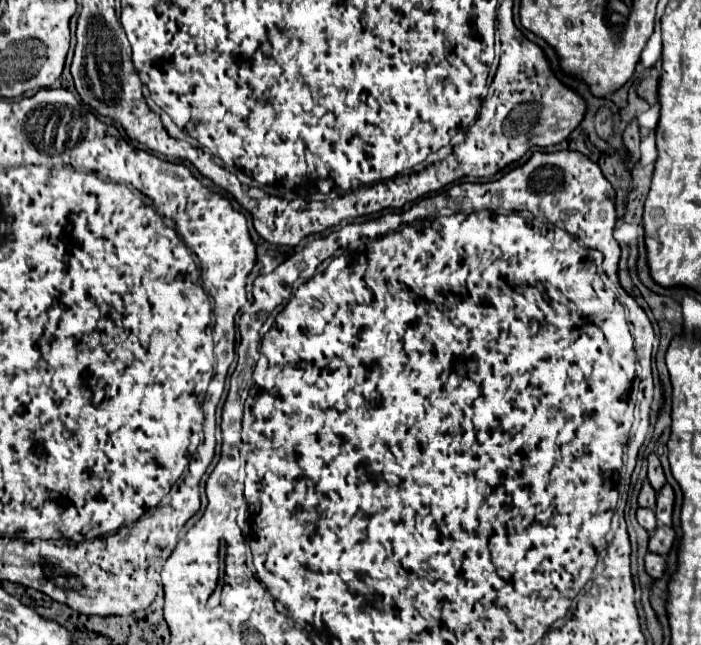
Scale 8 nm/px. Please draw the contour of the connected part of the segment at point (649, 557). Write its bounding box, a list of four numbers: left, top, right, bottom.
[644,552,664,578]

